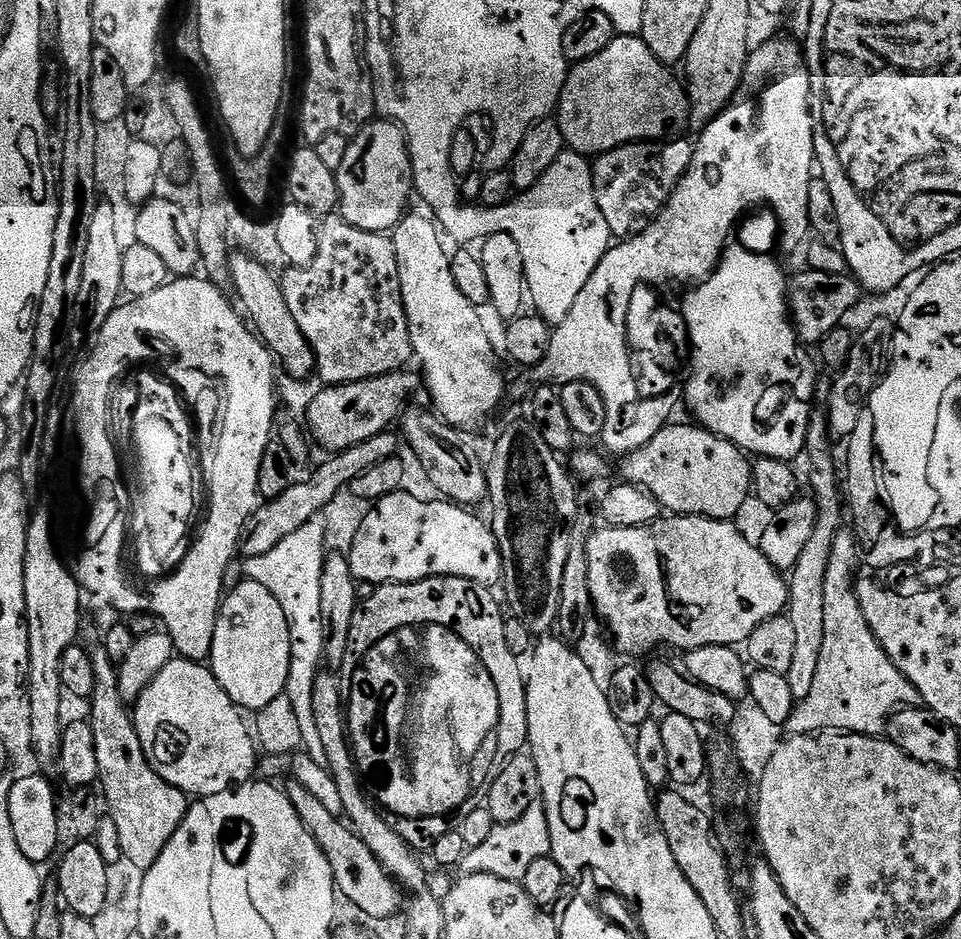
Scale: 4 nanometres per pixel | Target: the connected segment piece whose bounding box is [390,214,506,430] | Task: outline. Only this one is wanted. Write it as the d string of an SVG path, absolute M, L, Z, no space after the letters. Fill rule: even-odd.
M405 215L403 220L396 223L394 231L391 233L390 239L394 246L394 254L398 258L398 278L400 279L400 289L402 290L402 302L406 310L406 318L408 319L408 329L410 330L410 342L415 359L420 359L422 369L422 380L426 385L426 392L432 395L432 400L436 403L435 411L439 413L443 421L448 425L452 425L457 430L465 430L464 428L476 428L500 403L504 404L506 377L500 373L500 368L496 365L496 356L492 353L492 340L488 337L488 332L484 329L484 320L479 316L477 305L470 302L470 298L466 298L466 294L462 294L462 290L458 290L458 286L454 286L454 274L452 273L452 262L450 259L449 249L444 249L445 241L442 239L441 229L438 227L435 219L424 216Z

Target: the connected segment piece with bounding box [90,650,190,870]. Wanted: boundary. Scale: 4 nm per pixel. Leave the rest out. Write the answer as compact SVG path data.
M102 650L92 652L92 665L94 666L94 690L90 697L90 705L92 704L90 723L94 734L94 750L98 754L98 770L100 771L98 784L99 787L104 787L102 800L112 817L114 826L118 826L121 857L147 870L150 866L154 866L154 862L158 862L162 850L166 850L166 842L174 838L178 826L188 813L190 800L185 793L179 792L177 788L170 786L170 782L166 782L159 776L149 762L148 755L142 750L142 742L136 733L133 713L118 690L117 665Z

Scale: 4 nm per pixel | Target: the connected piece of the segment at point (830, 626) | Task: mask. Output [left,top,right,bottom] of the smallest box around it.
[786,526,921,736]

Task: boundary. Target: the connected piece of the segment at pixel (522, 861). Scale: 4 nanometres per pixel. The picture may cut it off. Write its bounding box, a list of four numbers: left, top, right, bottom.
[458,799,552,882]

